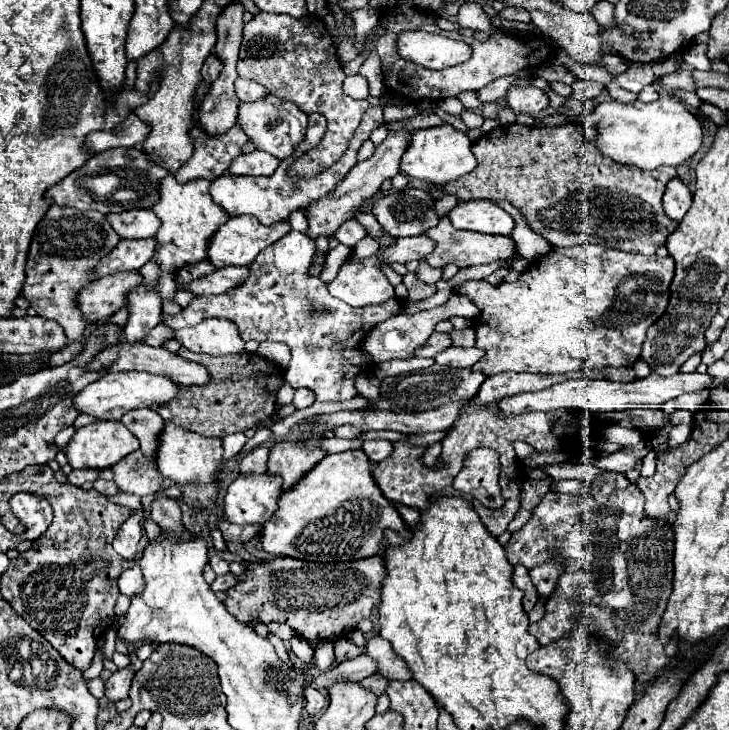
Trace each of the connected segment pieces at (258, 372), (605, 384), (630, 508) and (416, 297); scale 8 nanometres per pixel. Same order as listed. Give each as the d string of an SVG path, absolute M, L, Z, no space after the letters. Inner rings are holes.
M181 348L177 354L187 360L203 362L211 370L213 380L209 382L209 386L203 388L181 386L179 394L159 408L159 414L165 422L193 430L201 436L225 438L229 434L251 430L259 420L269 418L275 412L275 394L283 384L283 370L277 364L249 352L243 352L239 356L215 358L205 354L193 354Z
M651 372L647 378L633 380L633 382L627 382L627 384L611 382L611 380L605 380L605 378L599 378L599 380L579 378L579 380L565 380L561 384L553 384L553 386L549 386L545 390L539 390L539 392L525 392L525 394L517 394L517 396L511 396L511 398L503 398L499 402L499 410L501 410L503 416L533 412L533 410L551 412L551 410L559 410L559 408L581 408L581 410L587 410L587 412L611 412L611 410L623 410L627 404L657 406L657 404L663 404L663 402L667 402L671 398L677 398L681 394L687 394L687 392L709 390L711 384L713 384L713 376L699 374L699 372L673 374L669 378Z
M609 472L595 482L589 482L589 488L593 490L589 496L547 492L529 522L507 542L507 560L513 566L521 564L527 570L549 560L555 560L563 566L559 582L553 590L553 598L547 598L545 602L545 618L529 626L529 632L535 634L539 644L545 646L551 640L565 638L569 630L575 630L579 614L589 616L595 620L603 642L611 644L611 658L615 662L627 662L627 666L635 672L635 686L645 690L657 680L661 672L667 670L671 658L677 652L675 644L663 646L655 640L655 630L671 594L673 528L671 522L657 522L645 516L643 494L623 474Z
M407 272L403 276L403 284L407 288L407 300L409 302L421 302L421 300L425 300L425 298L429 298L429 296L433 296L437 292L435 284L421 282L415 272Z

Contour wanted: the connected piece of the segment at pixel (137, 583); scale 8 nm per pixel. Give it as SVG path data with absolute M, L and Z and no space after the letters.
M139 566L127 568L127 570L117 578L117 584L119 584L119 592L121 592L121 594L127 594L127 596L133 596L133 592L137 594L137 592L143 588L143 576L141 576Z

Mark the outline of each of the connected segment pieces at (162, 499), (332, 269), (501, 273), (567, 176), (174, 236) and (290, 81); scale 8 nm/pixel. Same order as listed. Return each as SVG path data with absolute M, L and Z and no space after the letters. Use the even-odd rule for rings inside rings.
M157 494L151 504L151 518L165 530L177 530L177 536L185 536L187 532L181 528L181 508L175 498Z
M339 244L336 248L330 250L330 252L328 251L325 268L321 272L321 280L327 285L330 284L335 276L337 276L342 266L342 262L351 254L352 249L343 244Z
M516 255L514 257L512 257L509 260L509 263L504 266L503 268L497 270L495 273L487 276L487 278L484 278L485 281L489 282L492 285L497 285L500 282L503 281L503 278L509 273L509 271L512 269L512 265L514 263L515 260L517 260L518 258L520 258L519 255Z
M581 122L549 128L519 124L497 126L493 132L483 134L473 144L473 154L479 166L473 172L461 176L459 180L439 186L439 190L433 190L431 196L441 198L443 194L453 192L461 200L505 198L515 208L519 208L527 224L553 246L571 248L591 242L623 252L655 254L655 250L663 246L667 236L679 226L677 220L671 220L665 214L661 202L667 182L675 176L675 168L661 166L657 170L637 170L637 166L617 166L617 162L613 162L611 158L597 154L597 148L589 142L591 138L593 130L589 130L589 126L581 126Z
M167 176L161 180L161 200L153 206L153 212L161 218L161 230L157 232L157 242L161 248L153 256L153 260L161 268L161 276L157 280L157 294L161 294L161 300L173 300L177 292L177 280L175 274L187 264L195 264L207 258L207 248L213 238L213 234L219 230L221 224L229 220L225 210L217 206L209 194L209 180L199 178L187 184L179 184L173 176Z
M265 12L255 16L243 26L237 74L245 80L259 82L277 98L297 104L305 114L317 112L327 118L329 128L325 138L317 148L293 162L289 167L289 176L317 174L319 170L331 166L343 154L353 130L359 126L361 114L369 108L369 102L353 100L341 90L345 72L341 68L341 60L337 58L331 34L317 16L291 18Z

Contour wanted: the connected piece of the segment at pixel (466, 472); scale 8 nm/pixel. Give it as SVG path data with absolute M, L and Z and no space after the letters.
M489 448L471 450L465 456L463 468L457 474L453 488L473 496L489 510L497 510L505 504L499 486L499 454Z

